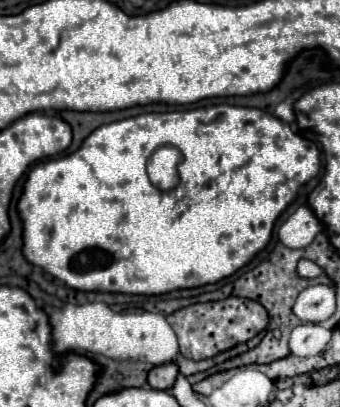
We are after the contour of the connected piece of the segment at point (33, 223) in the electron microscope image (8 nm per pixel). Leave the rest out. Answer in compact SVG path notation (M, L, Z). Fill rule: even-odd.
M220 104L188 111L168 111L168 113L144 113L138 117L128 117L122 121L114 121L94 129L78 147L78 151L48 159L34 165L24 181L22 195L16 203L18 217L22 221L22 253L30 265L42 267L52 277L64 281L70 289L76 291L102 291L102 293L130 293L130 295L162 295L174 289L190 289L208 283L216 283L220 279L230 277L240 267L244 267L272 237L272 227L278 215L294 201L296 191L302 183L312 179L320 171L320 149L314 141L298 135L290 129L288 123L268 115L260 109L250 107L234 107L234 105ZM174 145L182 151L182 161L178 163L178 177L180 183L172 191L158 191L150 185L146 175L146 159L156 151L156 147Z

